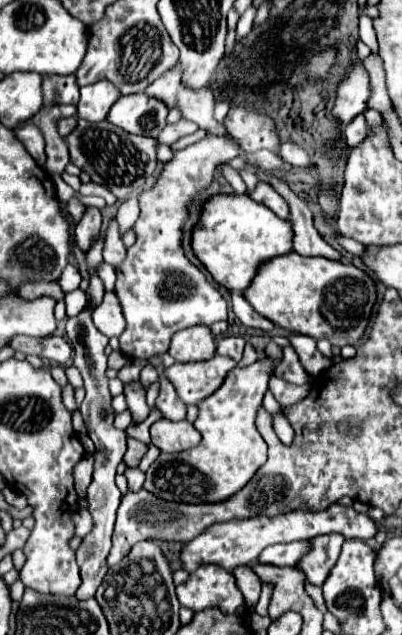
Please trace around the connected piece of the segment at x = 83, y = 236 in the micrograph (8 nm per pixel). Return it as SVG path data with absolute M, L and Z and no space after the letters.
M88 206L86 212L84 212L84 216L80 218L76 230L74 230L76 232L76 242L78 242L78 246L84 252L88 252L88 248L92 246L94 236L100 234L100 226L102 226L102 214L100 214L100 210Z

